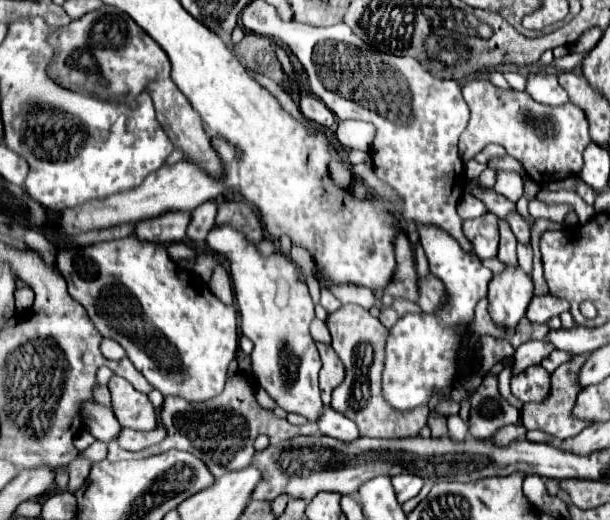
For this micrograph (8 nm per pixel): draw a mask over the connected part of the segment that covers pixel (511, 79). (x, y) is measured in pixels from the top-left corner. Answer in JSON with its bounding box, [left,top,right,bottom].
[503,72,525,90]

